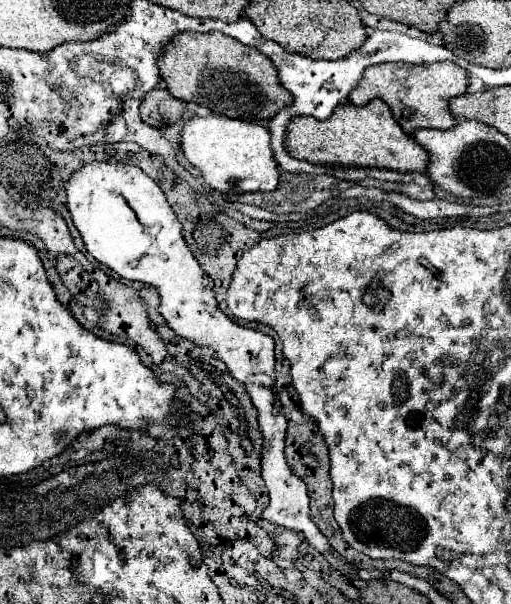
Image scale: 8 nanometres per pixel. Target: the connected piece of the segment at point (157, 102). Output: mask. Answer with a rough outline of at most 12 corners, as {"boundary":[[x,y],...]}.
{"boundary":[[154,88],[140,104],[142,120],[154,128],[178,122],[186,104]]}

